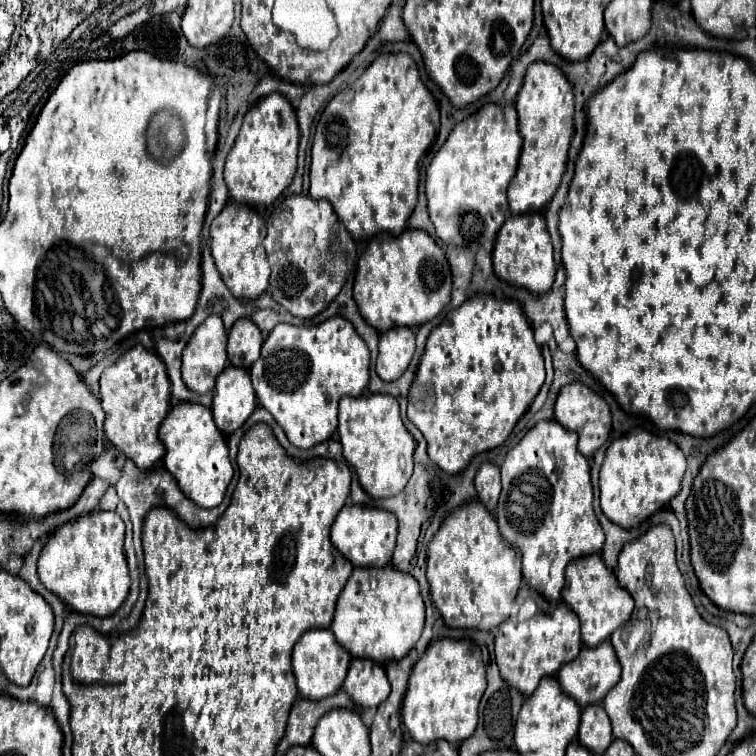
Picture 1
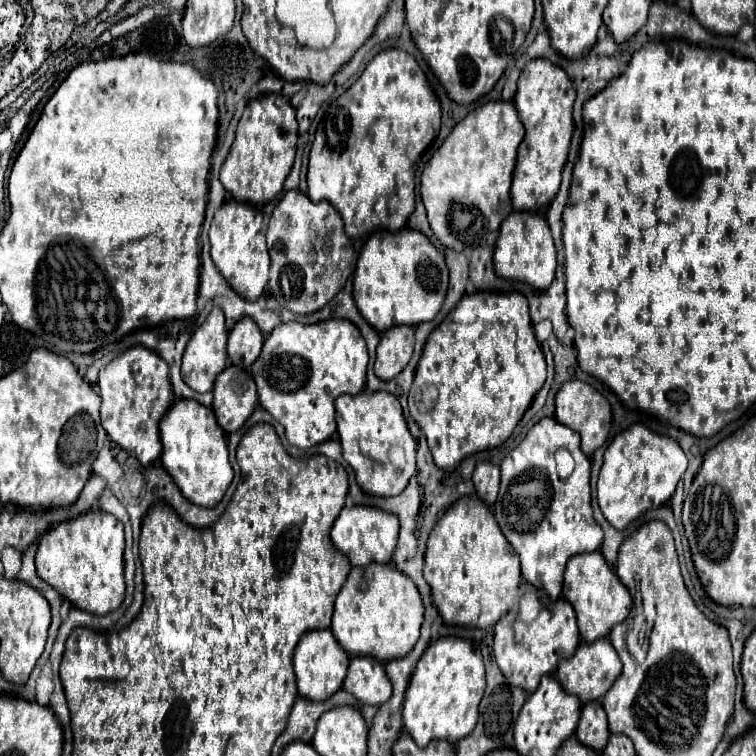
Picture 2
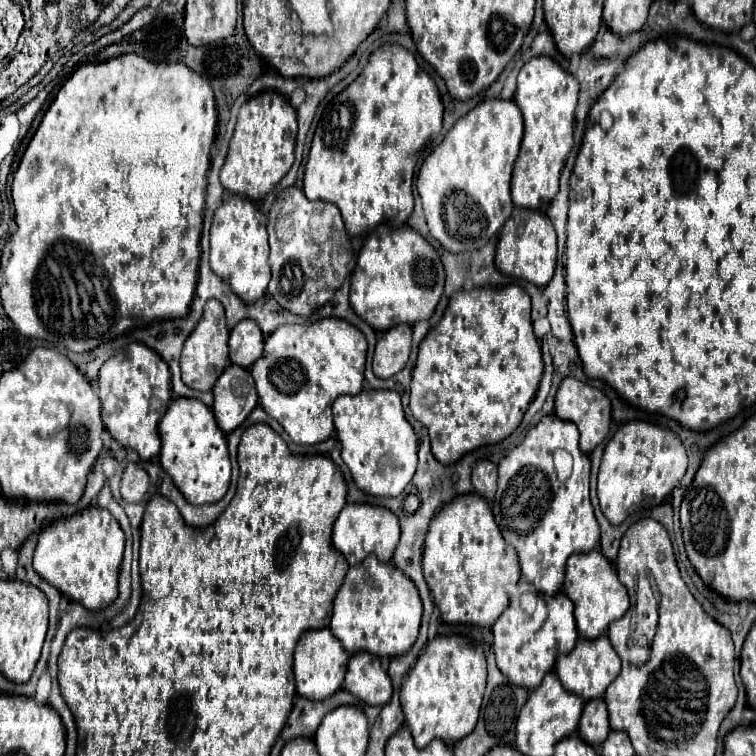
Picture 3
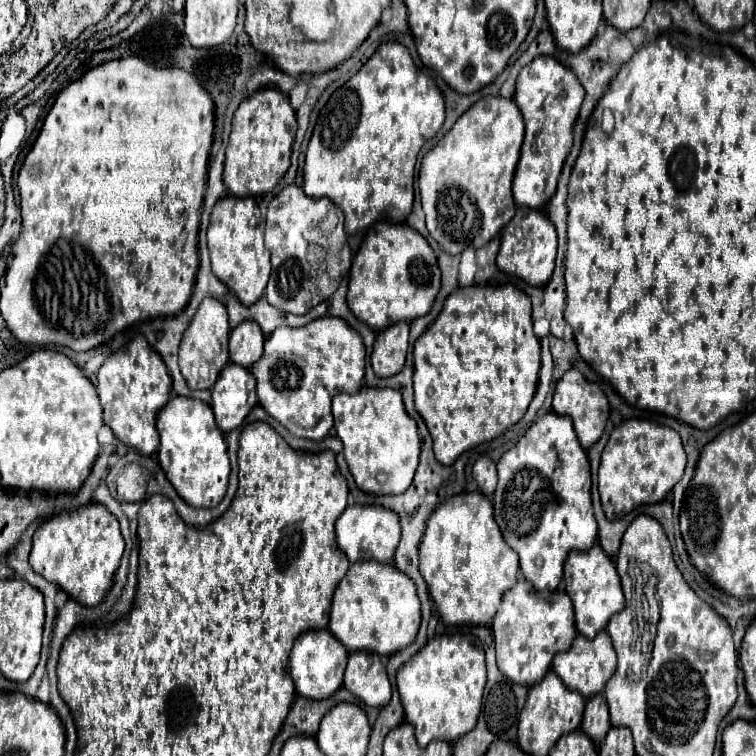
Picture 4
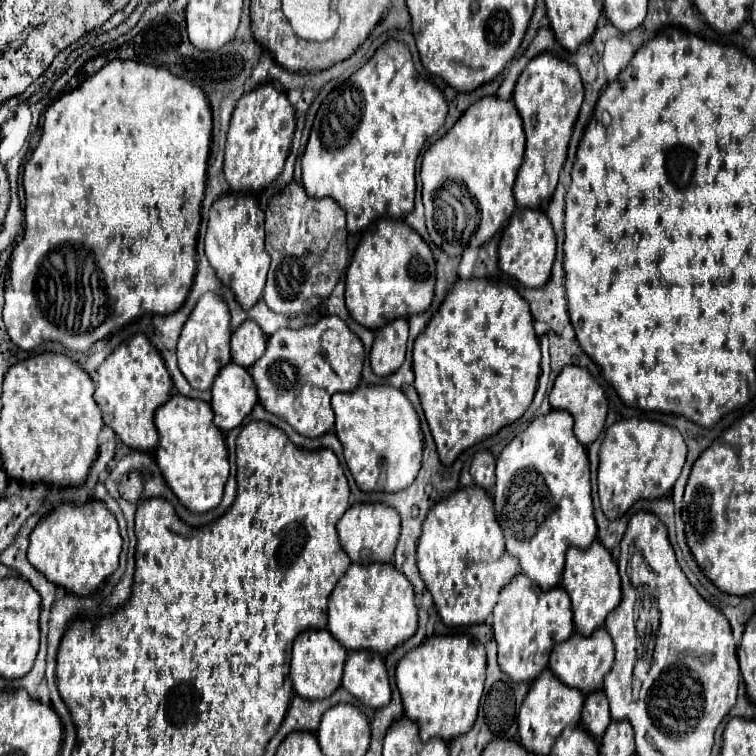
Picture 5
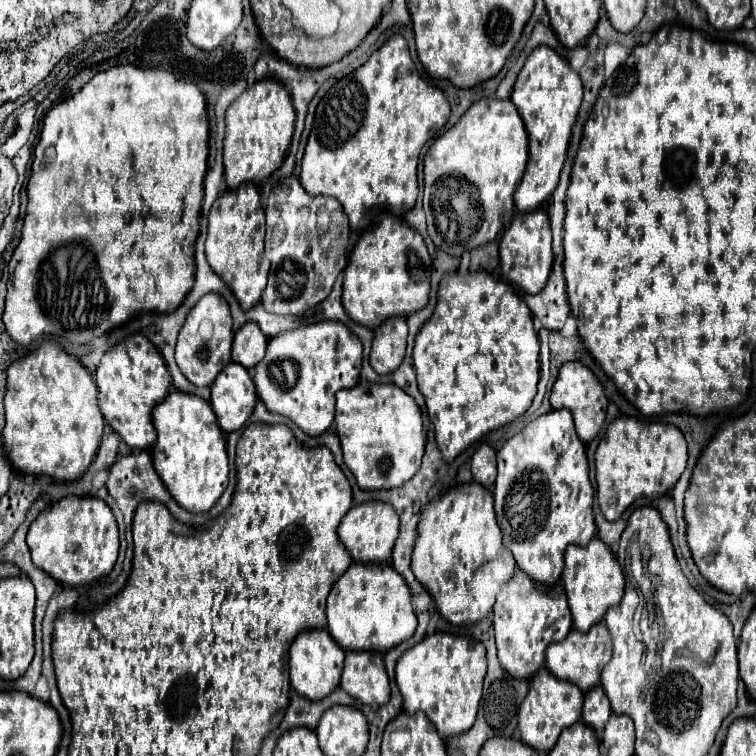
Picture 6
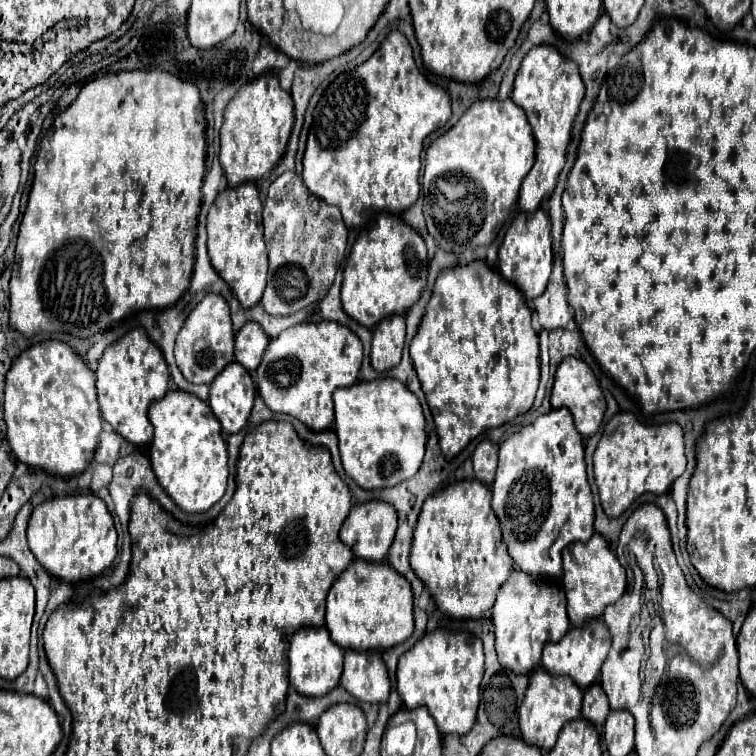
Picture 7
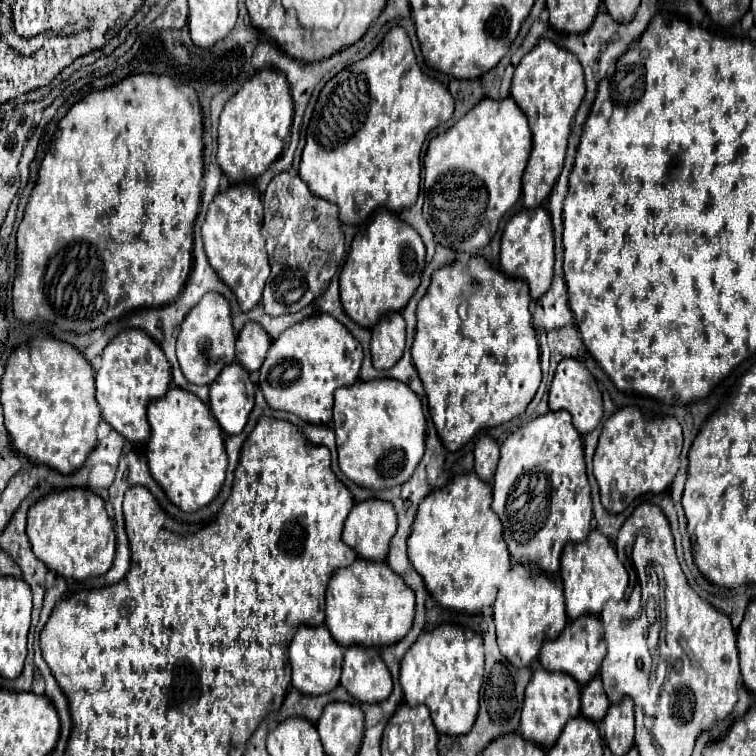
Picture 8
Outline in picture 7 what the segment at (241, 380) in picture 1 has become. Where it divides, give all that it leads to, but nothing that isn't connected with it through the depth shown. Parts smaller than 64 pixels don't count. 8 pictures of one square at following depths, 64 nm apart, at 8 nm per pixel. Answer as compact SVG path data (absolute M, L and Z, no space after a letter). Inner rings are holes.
M238 362L228 364L220 376L210 384L210 408L220 420L226 434L240 432L250 416L256 388L244 366Z

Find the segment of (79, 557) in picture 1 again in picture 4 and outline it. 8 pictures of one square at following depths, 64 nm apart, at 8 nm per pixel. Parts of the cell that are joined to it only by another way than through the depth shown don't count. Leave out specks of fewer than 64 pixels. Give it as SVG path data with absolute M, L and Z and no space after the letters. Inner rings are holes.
M90 502L84 508L52 516L38 526L32 540L30 564L34 572L62 588L80 604L96 606L112 586L122 552L124 538L116 516L112 516L102 504Z

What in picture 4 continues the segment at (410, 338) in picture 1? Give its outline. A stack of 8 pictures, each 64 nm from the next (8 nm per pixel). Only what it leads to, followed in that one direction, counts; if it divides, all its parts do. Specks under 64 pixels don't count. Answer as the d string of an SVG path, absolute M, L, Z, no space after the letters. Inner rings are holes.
M398 322L376 336L372 352L372 368L376 376L388 378L402 370L408 352L408 322Z

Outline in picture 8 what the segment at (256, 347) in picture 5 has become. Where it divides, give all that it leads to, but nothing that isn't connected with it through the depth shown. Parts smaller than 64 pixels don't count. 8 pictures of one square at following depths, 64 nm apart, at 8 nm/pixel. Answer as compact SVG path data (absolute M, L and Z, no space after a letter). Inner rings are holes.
M248 322L236 338L236 360L248 370L260 370L270 348L270 336L258 322Z

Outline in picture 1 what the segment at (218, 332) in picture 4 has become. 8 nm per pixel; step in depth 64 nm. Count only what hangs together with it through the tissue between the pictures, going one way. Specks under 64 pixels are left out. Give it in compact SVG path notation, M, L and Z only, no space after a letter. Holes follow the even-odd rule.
M208 316L192 334L182 354L182 380L184 384L206 394L214 390L218 374L226 366L226 330L220 316Z

